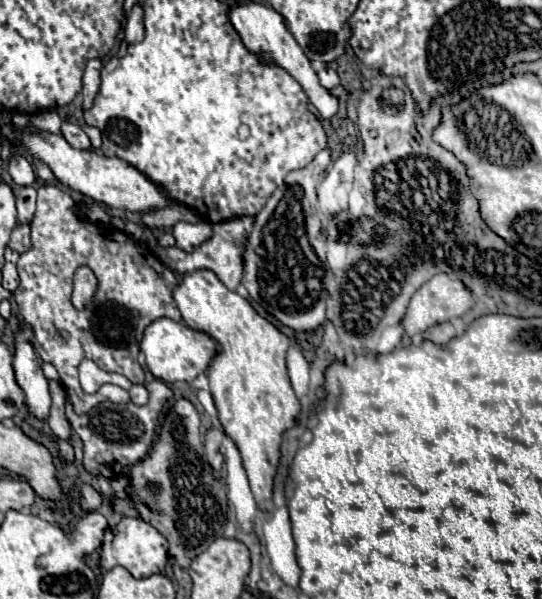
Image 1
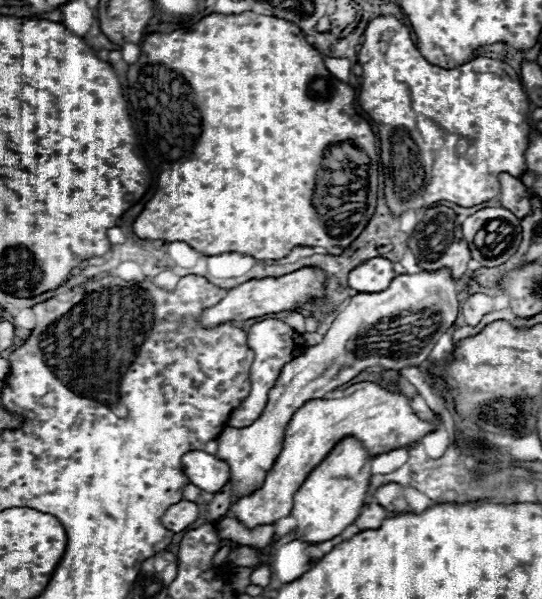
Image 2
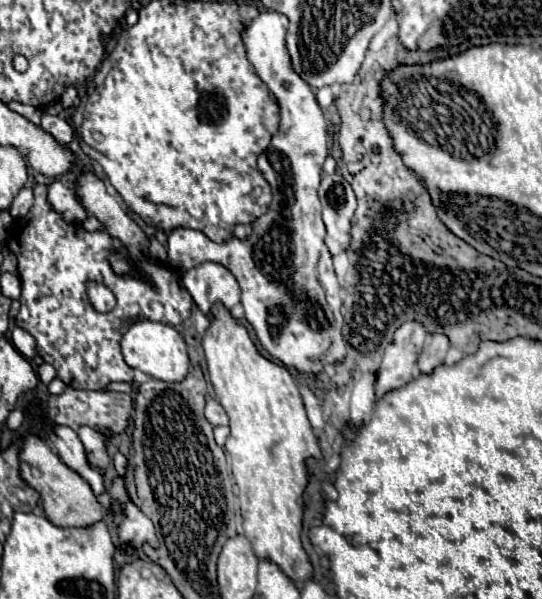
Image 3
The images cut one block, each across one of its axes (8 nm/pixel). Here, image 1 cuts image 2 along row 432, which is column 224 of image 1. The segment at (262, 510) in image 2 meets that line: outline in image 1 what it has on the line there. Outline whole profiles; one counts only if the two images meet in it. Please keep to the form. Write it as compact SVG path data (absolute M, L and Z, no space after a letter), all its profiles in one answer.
M196 270L196 272L184 274L178 286L174 288L172 298L176 306L180 308L184 322L190 328L210 334L220 344L220 352L216 354L216 358L212 360L208 368L210 390L218 408L220 424L224 426L228 436L236 440L236 446L240 448L254 500L258 508L264 508L264 502L272 498L272 480L280 460L282 432L296 424L296 416L300 410L300 402L292 390L292 384L286 372L286 352L288 352L290 340L274 324L262 318L246 298L242 298L238 292L228 290L212 270Z

